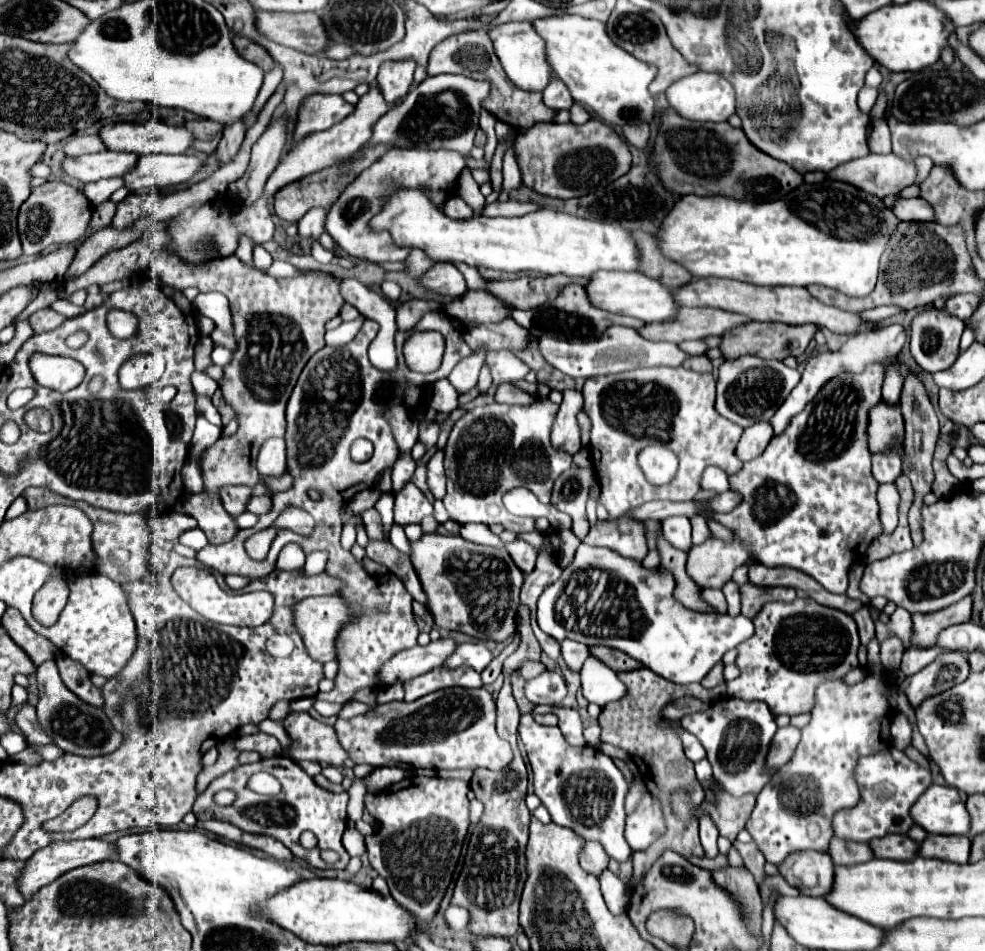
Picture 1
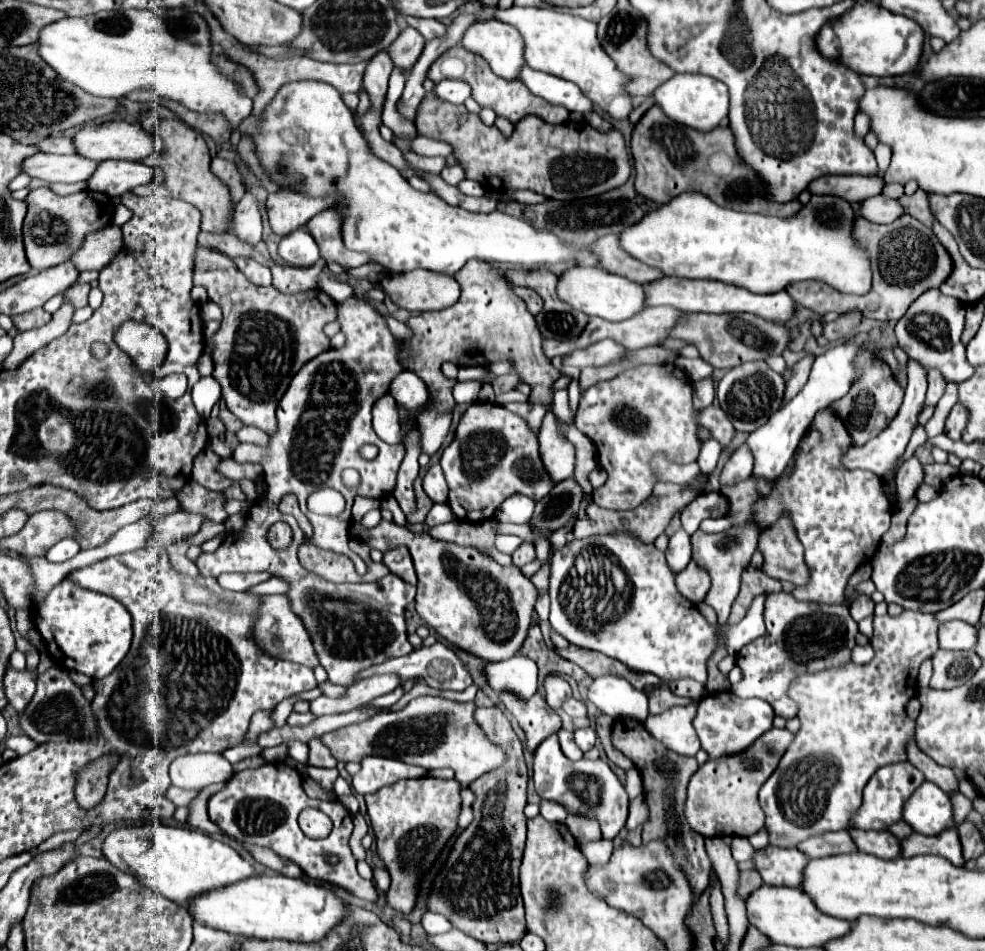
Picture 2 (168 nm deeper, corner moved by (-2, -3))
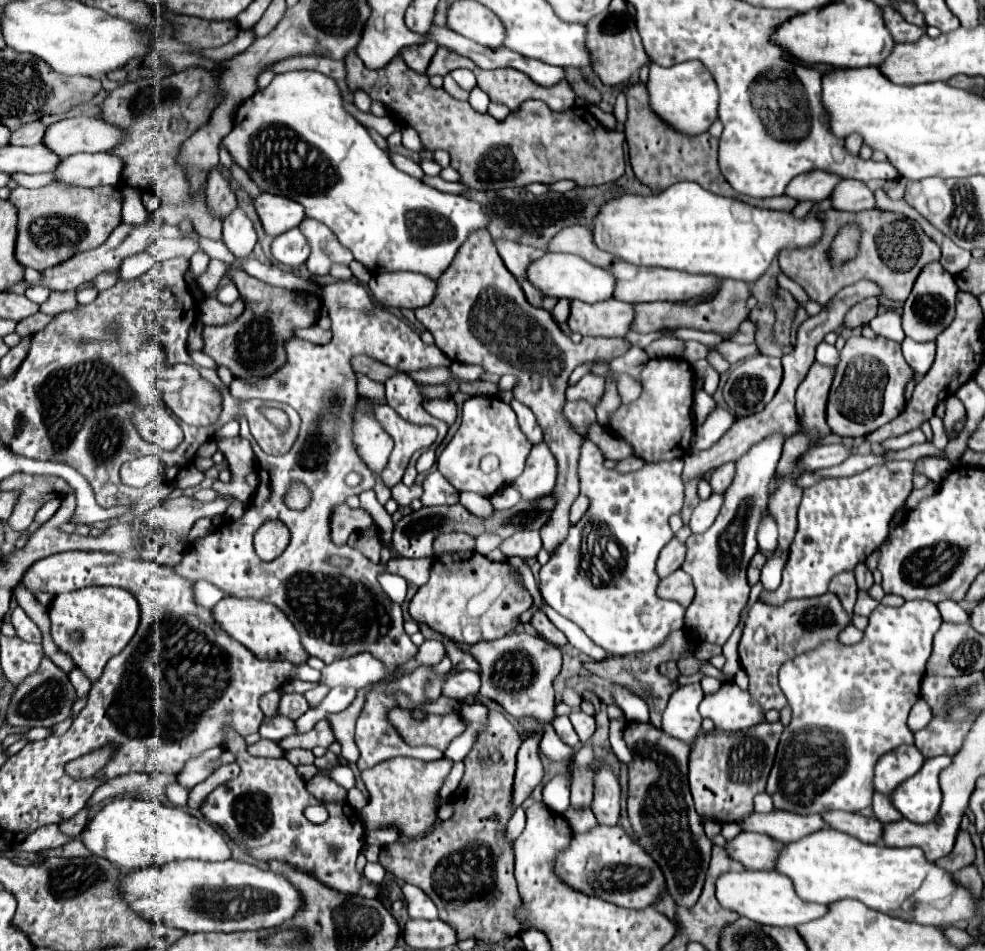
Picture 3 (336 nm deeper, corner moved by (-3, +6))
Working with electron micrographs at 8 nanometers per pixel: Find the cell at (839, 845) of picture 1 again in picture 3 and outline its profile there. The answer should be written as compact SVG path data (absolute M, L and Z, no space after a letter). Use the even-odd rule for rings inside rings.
M778 808L768 814L750 812L744 820L738 820L738 826L744 832L766 834L784 844L800 840L802 836L812 834L816 830L828 828L820 816L798 816L794 812L782 812Z

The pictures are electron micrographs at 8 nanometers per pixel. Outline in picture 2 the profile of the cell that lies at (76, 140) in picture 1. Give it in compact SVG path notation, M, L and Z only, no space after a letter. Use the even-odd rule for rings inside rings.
M47 137L45 141L37 143L37 147L45 153L59 153L59 155L71 155L77 153L75 145L69 137Z

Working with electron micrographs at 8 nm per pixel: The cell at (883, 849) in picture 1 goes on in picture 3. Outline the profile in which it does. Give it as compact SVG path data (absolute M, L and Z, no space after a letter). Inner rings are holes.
M822 812L822 820L840 832L846 832L866 844L882 844L882 822L876 818L864 818L860 814L850 814L850 812Z

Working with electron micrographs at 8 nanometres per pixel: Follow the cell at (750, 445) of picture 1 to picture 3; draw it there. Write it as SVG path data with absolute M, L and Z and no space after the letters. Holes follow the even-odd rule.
M724 464L720 468L716 468L710 476L710 486L712 486L712 492L714 494L724 494L726 488L732 484L734 480L734 464Z

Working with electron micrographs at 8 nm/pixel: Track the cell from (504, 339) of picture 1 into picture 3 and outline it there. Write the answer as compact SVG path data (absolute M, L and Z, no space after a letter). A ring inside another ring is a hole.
M614 298L596 304L570 302L568 326L582 336L624 336L630 330L630 320L634 320L632 304Z

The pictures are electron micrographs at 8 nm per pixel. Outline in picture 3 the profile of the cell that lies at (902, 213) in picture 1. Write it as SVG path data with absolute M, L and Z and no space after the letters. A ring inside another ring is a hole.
M840 180L840 184L830 194L832 208L846 210L846 212L860 212L872 210L874 206L874 192L858 180Z

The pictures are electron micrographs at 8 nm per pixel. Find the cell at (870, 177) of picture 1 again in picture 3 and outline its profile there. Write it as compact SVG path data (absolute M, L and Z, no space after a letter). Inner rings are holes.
M814 170L814 172L806 172L790 180L784 194L794 198L796 202L804 202L804 200L822 202L830 196L830 192L834 190L838 182L840 182L838 176L822 172L822 170Z

